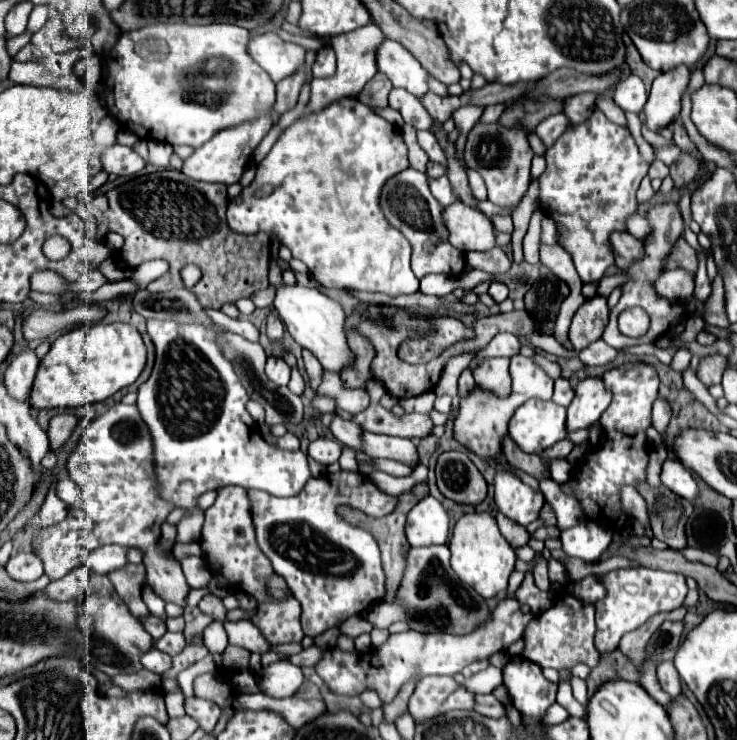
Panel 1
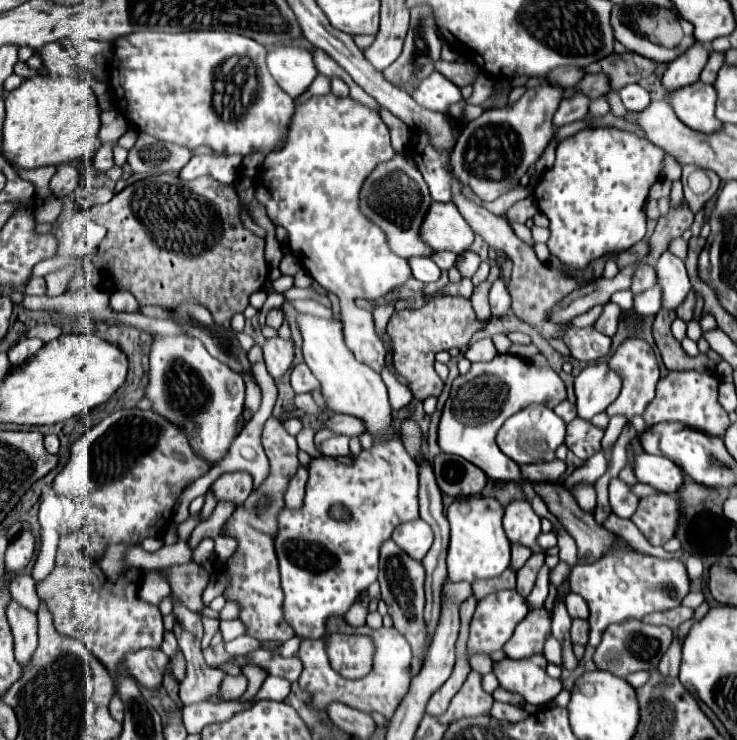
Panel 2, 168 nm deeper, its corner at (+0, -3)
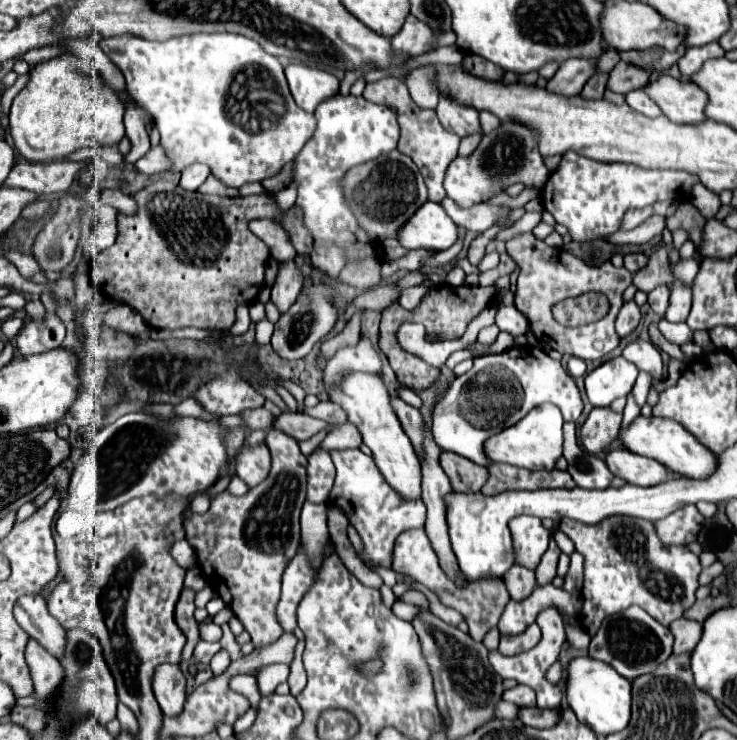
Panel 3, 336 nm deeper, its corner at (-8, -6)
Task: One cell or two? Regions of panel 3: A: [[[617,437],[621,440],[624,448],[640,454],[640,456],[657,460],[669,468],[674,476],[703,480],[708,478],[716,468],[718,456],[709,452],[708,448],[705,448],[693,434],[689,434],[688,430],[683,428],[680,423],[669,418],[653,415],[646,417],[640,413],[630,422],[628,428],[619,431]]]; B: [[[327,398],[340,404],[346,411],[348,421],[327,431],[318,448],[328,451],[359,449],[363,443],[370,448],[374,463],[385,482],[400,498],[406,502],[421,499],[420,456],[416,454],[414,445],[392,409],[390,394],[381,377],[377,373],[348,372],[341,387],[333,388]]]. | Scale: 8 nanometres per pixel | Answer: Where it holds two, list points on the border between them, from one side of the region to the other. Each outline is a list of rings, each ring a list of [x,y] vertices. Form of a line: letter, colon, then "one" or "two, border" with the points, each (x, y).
A: one
B: two, border (348, 421), (351, 421), (357, 427), (363, 442)

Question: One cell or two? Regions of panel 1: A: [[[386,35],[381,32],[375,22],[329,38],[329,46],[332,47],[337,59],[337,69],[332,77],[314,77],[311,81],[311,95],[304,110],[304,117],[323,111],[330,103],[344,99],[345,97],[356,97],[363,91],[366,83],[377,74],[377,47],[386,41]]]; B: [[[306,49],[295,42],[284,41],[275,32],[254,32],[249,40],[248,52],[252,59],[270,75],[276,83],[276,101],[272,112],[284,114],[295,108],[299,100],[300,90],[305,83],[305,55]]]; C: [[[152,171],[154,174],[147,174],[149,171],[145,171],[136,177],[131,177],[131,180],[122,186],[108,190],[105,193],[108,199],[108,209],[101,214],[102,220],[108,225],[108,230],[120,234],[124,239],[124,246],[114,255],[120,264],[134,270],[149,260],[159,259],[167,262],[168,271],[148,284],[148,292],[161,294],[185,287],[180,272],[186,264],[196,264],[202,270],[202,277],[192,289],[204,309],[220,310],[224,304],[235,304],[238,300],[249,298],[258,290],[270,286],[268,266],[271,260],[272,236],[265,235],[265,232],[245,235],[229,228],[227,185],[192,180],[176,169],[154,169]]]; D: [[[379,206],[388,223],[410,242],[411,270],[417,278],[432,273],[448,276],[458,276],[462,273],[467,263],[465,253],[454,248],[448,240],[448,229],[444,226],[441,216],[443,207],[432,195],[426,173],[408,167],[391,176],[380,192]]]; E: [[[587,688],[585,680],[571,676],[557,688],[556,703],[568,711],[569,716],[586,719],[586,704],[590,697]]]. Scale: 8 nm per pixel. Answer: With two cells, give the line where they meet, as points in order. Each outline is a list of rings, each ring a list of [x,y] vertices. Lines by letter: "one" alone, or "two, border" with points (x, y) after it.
A: one
B: two, border (304, 65), (287, 78), (281, 79), (276, 83)
C: one
D: one
E: two, border (569, 680), (571, 693), (585, 707)

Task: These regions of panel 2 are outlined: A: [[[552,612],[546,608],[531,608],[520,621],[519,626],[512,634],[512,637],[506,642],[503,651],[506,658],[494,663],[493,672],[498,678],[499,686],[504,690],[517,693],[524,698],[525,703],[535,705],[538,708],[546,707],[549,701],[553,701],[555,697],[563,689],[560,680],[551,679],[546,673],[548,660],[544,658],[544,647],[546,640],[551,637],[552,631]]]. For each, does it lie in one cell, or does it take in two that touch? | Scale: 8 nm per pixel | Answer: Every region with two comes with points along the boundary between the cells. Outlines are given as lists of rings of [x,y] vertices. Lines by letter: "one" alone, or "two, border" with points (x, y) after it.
A: two, border (542, 655), (534, 654), (523, 659), (506, 656)

